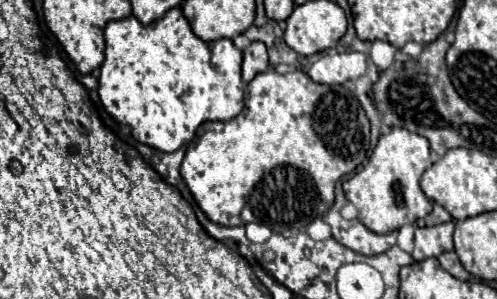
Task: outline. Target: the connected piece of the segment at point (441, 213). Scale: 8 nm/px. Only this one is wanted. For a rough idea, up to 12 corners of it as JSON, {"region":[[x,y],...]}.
{"region":[[436,205],[418,221],[422,227],[432,227],[450,221],[450,213]]}

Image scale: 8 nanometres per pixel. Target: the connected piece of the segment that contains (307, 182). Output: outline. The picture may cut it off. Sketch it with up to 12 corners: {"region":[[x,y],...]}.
{"region":[[258,73],[182,179],[218,225],[298,233],[368,155],[342,85]]}

